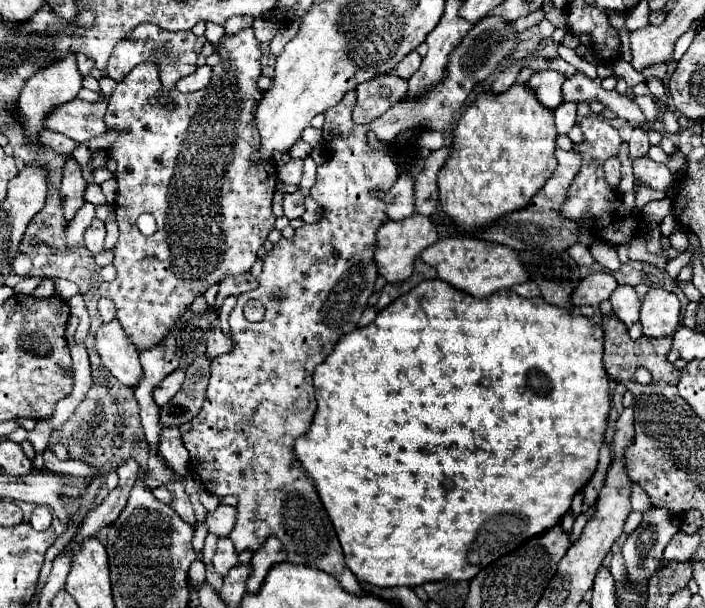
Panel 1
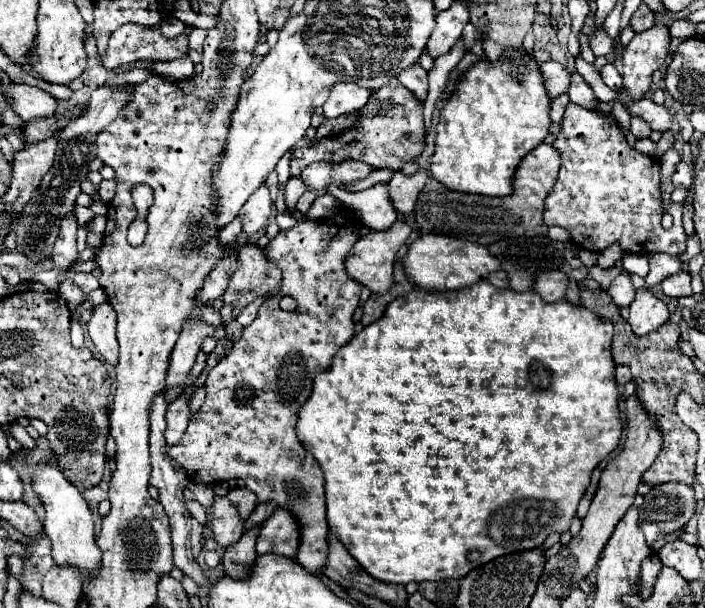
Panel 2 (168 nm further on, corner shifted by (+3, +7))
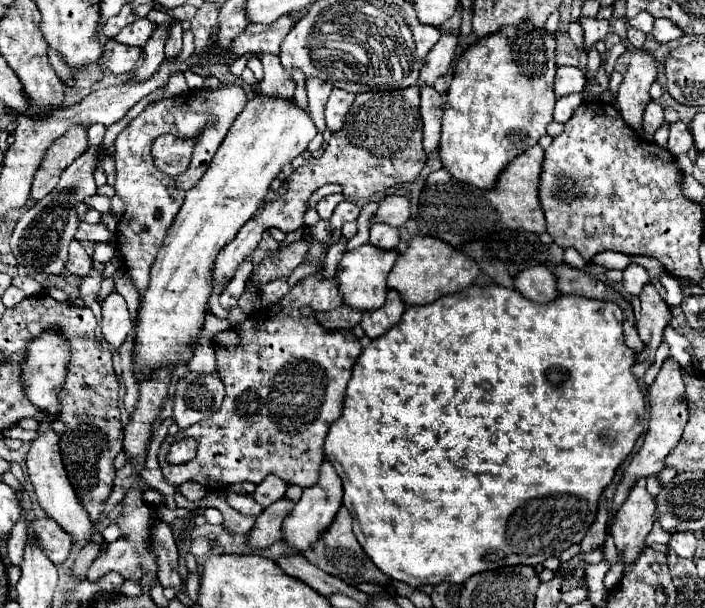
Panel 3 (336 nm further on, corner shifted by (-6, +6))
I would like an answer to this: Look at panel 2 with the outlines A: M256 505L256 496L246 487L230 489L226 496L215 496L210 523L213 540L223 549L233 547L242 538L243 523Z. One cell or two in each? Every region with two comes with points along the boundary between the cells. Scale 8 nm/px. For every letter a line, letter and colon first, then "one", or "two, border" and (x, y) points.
A: two, border (225, 497), (229, 500), (237, 514), (244, 520)

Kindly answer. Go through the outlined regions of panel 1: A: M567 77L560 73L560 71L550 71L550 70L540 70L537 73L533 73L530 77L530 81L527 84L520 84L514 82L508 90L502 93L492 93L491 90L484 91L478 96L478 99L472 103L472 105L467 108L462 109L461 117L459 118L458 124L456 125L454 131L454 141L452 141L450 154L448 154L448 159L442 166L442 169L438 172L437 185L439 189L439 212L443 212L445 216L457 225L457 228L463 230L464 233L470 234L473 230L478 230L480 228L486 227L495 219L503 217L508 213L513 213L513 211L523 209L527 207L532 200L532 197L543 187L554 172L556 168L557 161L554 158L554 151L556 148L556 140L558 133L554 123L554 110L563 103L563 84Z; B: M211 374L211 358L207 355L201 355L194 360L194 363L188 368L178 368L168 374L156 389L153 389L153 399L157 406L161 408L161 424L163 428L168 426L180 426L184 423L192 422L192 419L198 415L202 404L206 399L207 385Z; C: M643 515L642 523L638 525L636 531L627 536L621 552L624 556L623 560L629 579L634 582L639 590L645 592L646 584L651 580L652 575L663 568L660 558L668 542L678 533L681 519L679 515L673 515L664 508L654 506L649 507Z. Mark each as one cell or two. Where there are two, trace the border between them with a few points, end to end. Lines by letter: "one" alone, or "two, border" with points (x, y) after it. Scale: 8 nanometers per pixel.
A: two, border (527, 83), (535, 97), (544, 106), (552, 109)
B: two, border (186, 368), (184, 380), (179, 390), (160, 407)
C: one

